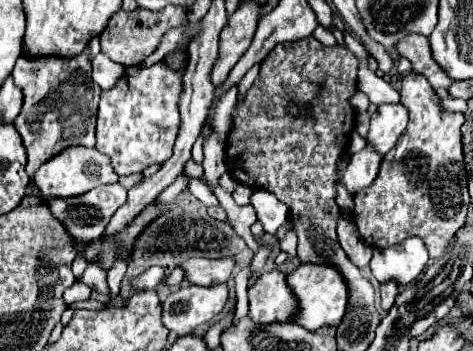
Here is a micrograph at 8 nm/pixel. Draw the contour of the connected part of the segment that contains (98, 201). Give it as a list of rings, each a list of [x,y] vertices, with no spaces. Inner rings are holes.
[[[117,182],[98,186],[90,190],[88,194],[80,194],[76,198],[50,198],[48,200],[48,208],[52,210],[52,214],[56,214],[56,218],[64,224],[68,234],[72,234],[72,242],[76,246],[76,258],[74,258],[74,264],[72,264],[72,272],[74,272],[76,278],[86,268],[86,258],[82,254],[82,248],[86,248],[88,242],[94,242],[104,232],[112,214],[126,202],[126,197],[126,189]]]

